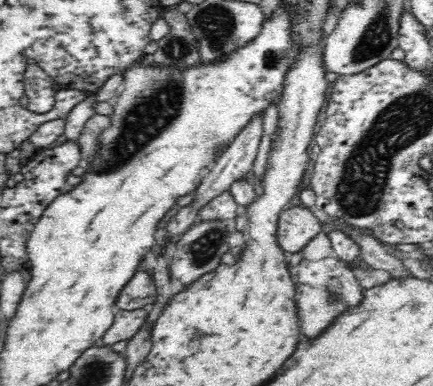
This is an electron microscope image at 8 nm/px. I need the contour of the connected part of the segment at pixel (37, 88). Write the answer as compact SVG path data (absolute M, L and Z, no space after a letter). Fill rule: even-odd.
M28 65L25 73L24 94L28 99L26 108L35 114L44 114L55 105L56 92L53 91L53 79L41 68Z

